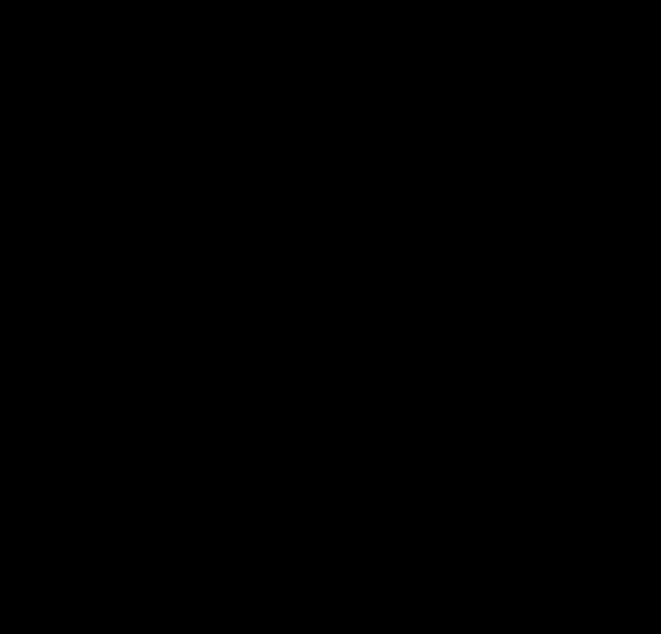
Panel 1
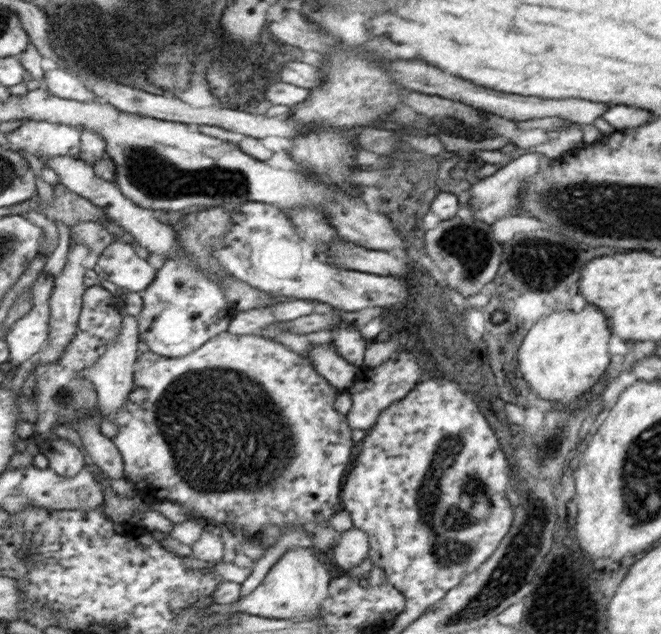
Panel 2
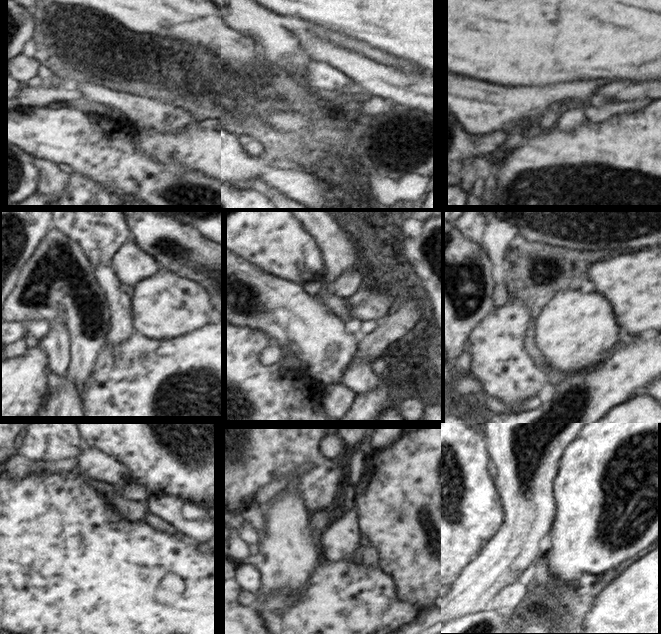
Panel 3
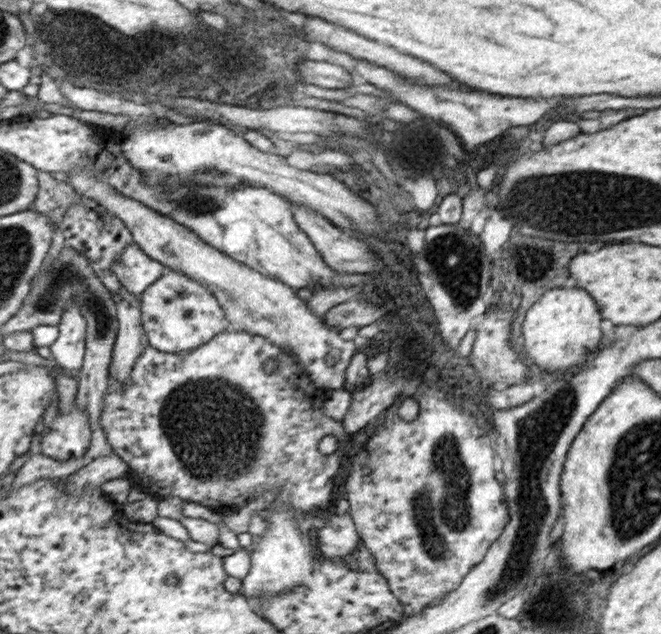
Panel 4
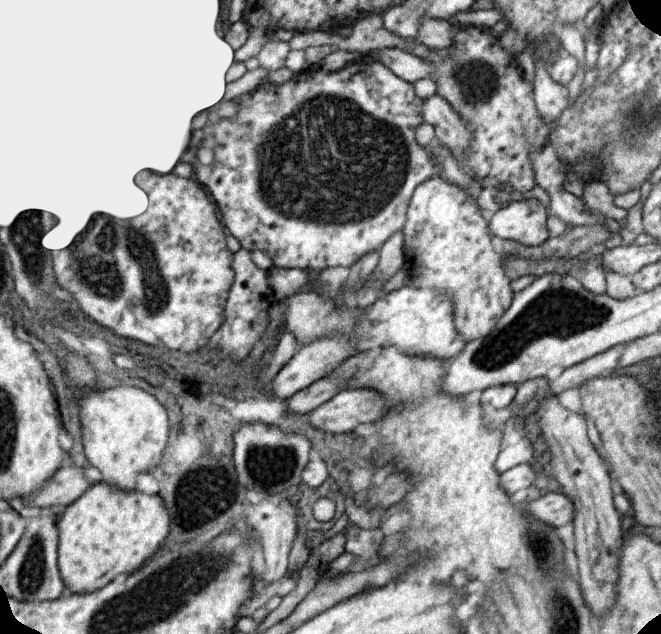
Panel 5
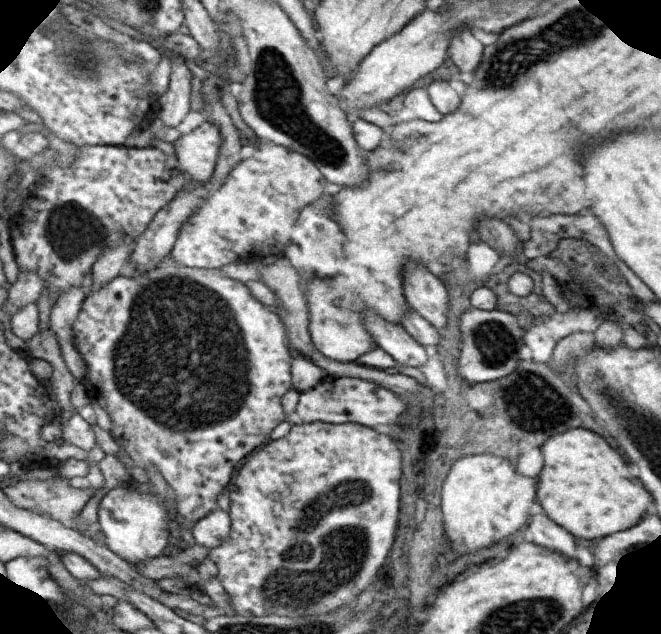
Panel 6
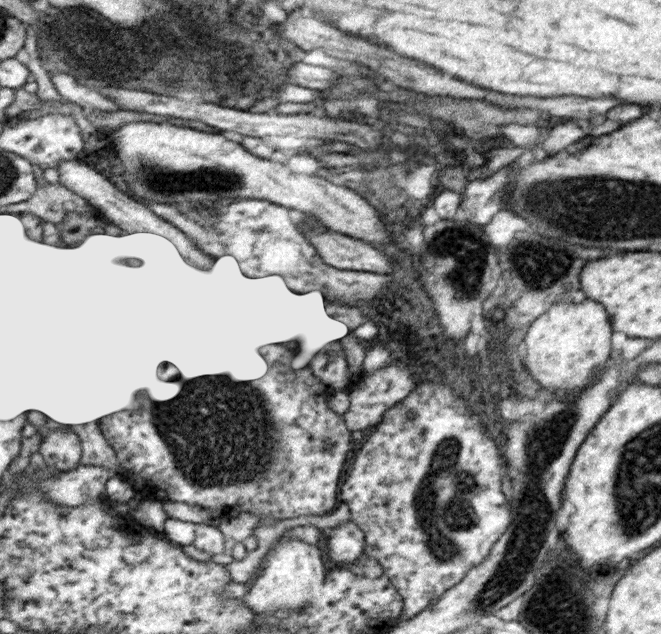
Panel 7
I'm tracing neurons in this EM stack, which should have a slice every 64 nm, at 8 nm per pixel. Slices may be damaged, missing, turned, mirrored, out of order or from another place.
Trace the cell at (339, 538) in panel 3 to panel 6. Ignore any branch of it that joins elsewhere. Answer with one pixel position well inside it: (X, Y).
(211, 531)

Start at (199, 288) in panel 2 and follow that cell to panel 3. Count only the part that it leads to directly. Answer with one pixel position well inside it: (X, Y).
(167, 305)

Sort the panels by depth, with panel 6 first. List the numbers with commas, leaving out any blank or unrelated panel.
6, 5, 2, 7, 4, 3

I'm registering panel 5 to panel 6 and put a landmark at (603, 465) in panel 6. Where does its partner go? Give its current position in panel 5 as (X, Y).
(126, 550)

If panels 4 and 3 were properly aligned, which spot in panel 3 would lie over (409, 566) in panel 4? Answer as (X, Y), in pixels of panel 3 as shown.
(415, 568)

